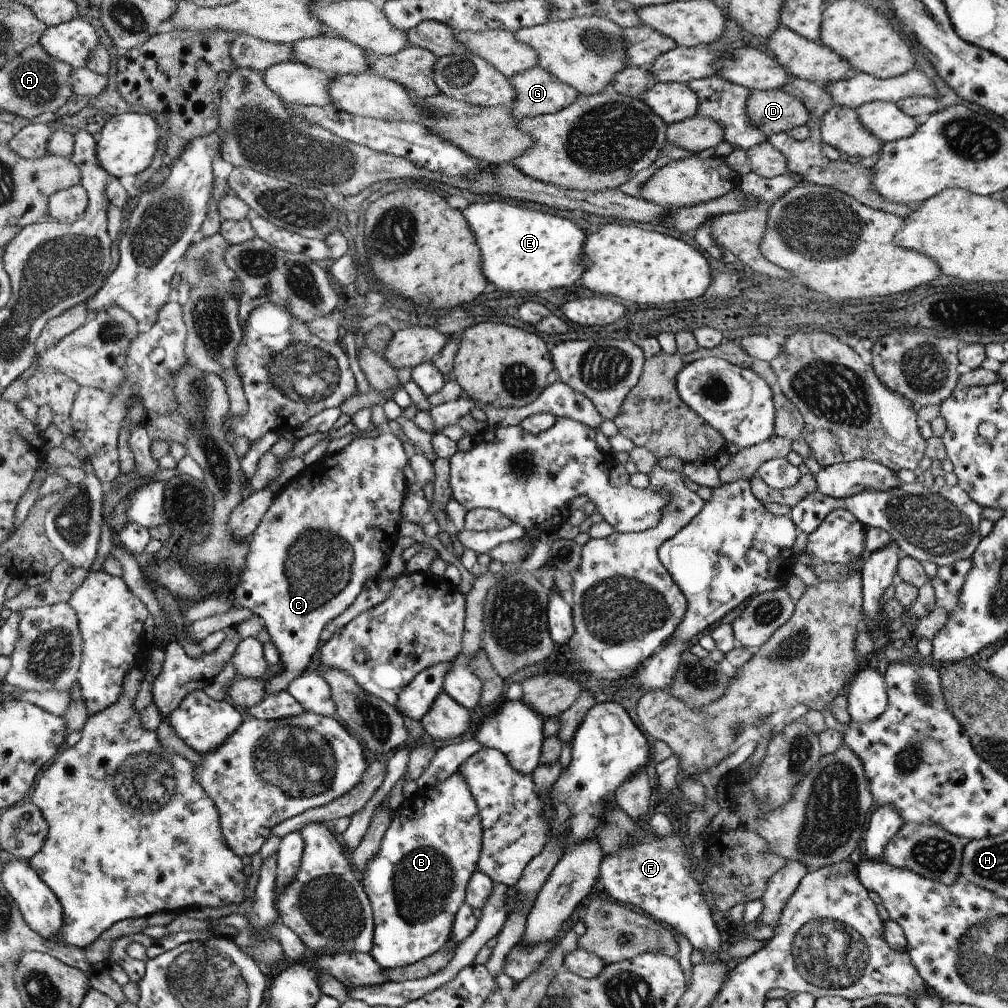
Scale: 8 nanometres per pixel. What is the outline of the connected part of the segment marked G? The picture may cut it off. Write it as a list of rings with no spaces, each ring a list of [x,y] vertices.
[[[536,65],[507,79],[517,95],[506,108],[517,121],[558,112],[579,95],[575,88]]]

